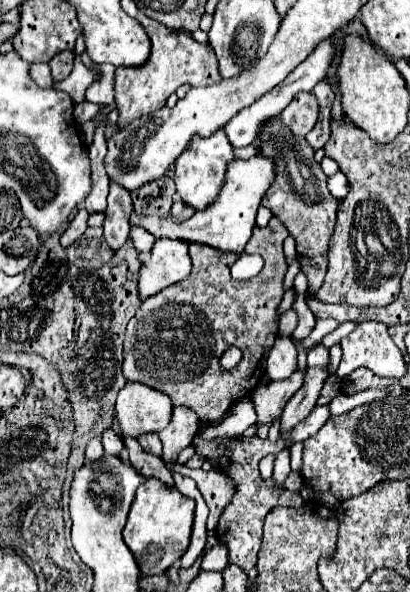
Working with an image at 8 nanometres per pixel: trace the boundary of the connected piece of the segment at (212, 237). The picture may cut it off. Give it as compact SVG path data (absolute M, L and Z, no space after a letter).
M253 156L249 160L235 158L227 168L227 182L223 190L219 192L219 198L203 212L195 212L185 222L173 222L169 216L143 216L137 212L131 212L131 226L141 226L147 232L151 232L155 238L171 238L171 240L185 240L185 242L199 242L213 246L223 252L235 252L241 254L245 250L247 240L251 238L251 230L255 226L255 214L261 206L261 198L265 196L267 188L275 180L275 166L271 158Z

